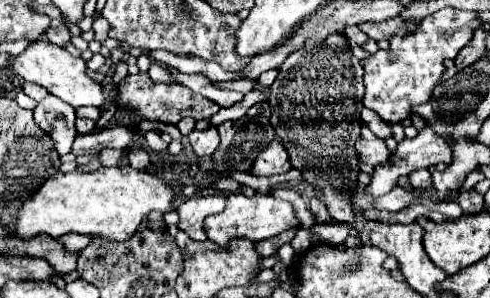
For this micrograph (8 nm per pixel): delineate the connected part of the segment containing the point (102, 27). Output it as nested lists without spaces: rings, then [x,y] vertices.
[[[96,19],[94,25],[92,25],[92,29],[94,29],[94,33],[96,33],[96,41],[104,43],[106,37],[108,37],[108,31],[110,31],[108,21],[106,21],[106,19]]]

